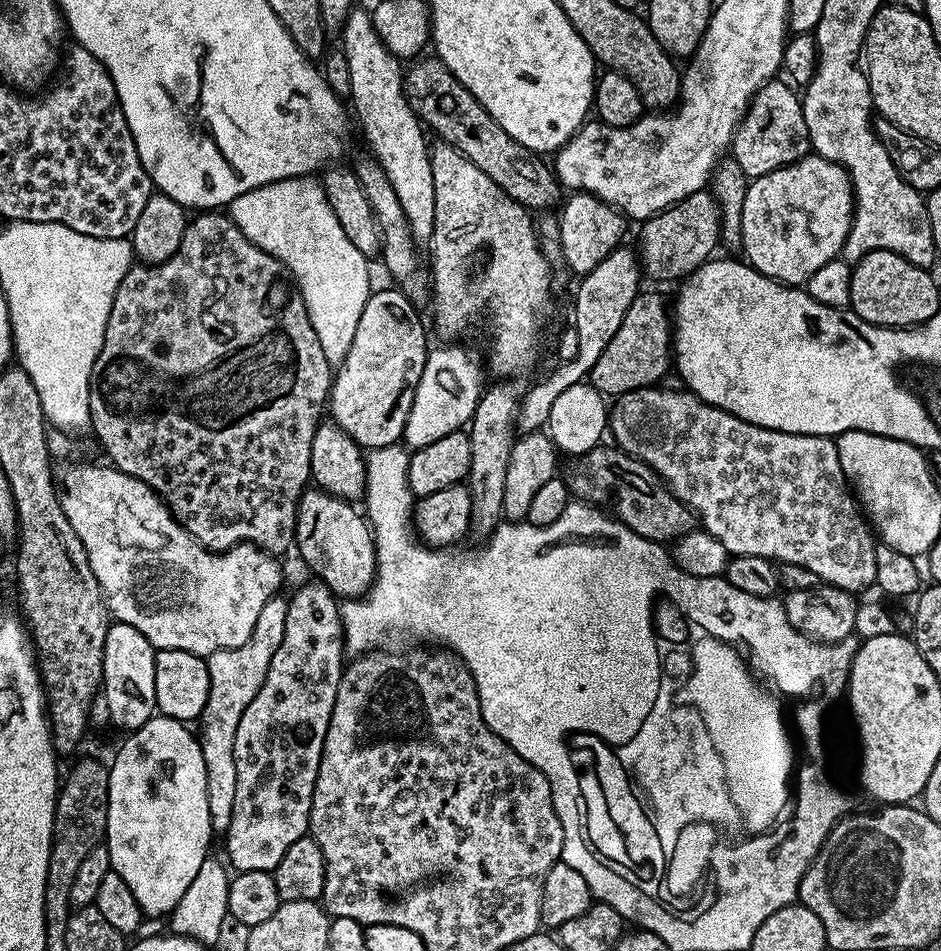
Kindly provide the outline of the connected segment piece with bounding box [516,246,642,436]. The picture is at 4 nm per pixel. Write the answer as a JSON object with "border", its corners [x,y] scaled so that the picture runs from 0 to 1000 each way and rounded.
{"border":[[[660,259],[644,267],[639,278],[631,280],[631,284],[624,286],[615,295],[616,300],[612,303],[612,338],[610,338],[614,351],[614,372],[610,372],[606,381],[592,382],[591,388],[579,400],[572,401],[562,412],[556,413],[553,426],[548,428],[548,453],[553,458],[575,453],[581,447],[584,430],[589,428],[593,414],[606,410],[606,406],[624,401],[631,381],[635,381],[640,368],[644,368],[648,355],[652,355],[657,343],[661,343],[661,334],[665,334],[665,326],[670,326],[674,313],[680,310],[682,279],[677,262],[667,260]]]}

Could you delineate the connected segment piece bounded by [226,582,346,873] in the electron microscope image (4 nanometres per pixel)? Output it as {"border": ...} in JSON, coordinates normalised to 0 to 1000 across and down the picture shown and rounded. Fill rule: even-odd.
{"border":[[[343,612],[323,614],[306,631],[304,641],[304,667],[287,705],[283,705],[283,717],[278,726],[270,730],[270,738],[261,742],[257,759],[253,759],[253,772],[249,772],[249,805],[253,809],[253,826],[249,826],[249,856],[244,856],[242,904],[251,917],[278,915],[292,918],[300,898],[327,875],[327,857],[332,851],[332,836],[338,818],[338,805],[342,797],[342,784],[355,747],[361,710],[368,701],[366,680],[366,655],[361,649],[358,628]]]}

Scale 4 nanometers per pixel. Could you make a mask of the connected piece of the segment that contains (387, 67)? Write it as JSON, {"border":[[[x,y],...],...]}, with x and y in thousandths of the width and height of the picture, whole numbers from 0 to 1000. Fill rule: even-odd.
{"border":[[[383,6],[375,7],[366,28],[359,35],[359,41],[366,45],[366,67],[370,70],[370,97],[374,100],[374,109],[378,113],[378,122],[383,125],[384,137],[387,138],[387,147],[391,150],[390,159],[399,165],[419,198],[423,212],[426,213],[427,221],[435,231],[438,251],[442,254],[458,253],[461,242],[461,183],[457,151],[456,148],[451,148],[453,136],[443,124],[442,117],[435,111],[429,98],[427,64],[402,40],[394,12],[386,13]]]}

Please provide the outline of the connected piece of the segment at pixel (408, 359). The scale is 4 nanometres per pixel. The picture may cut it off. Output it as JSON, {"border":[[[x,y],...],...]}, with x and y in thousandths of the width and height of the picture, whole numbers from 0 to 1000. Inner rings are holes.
{"border":[[[413,302],[404,303],[401,307],[399,304],[392,310],[389,322],[385,322],[385,332],[380,334],[379,346],[376,347],[376,360],[372,360],[368,376],[356,388],[346,426],[352,445],[358,446],[387,473],[409,471],[428,460],[431,440],[440,423],[440,410],[444,406],[444,397],[448,397],[448,385],[453,385],[457,369],[457,361],[451,354],[451,341],[446,338],[447,329],[425,304]]]}

